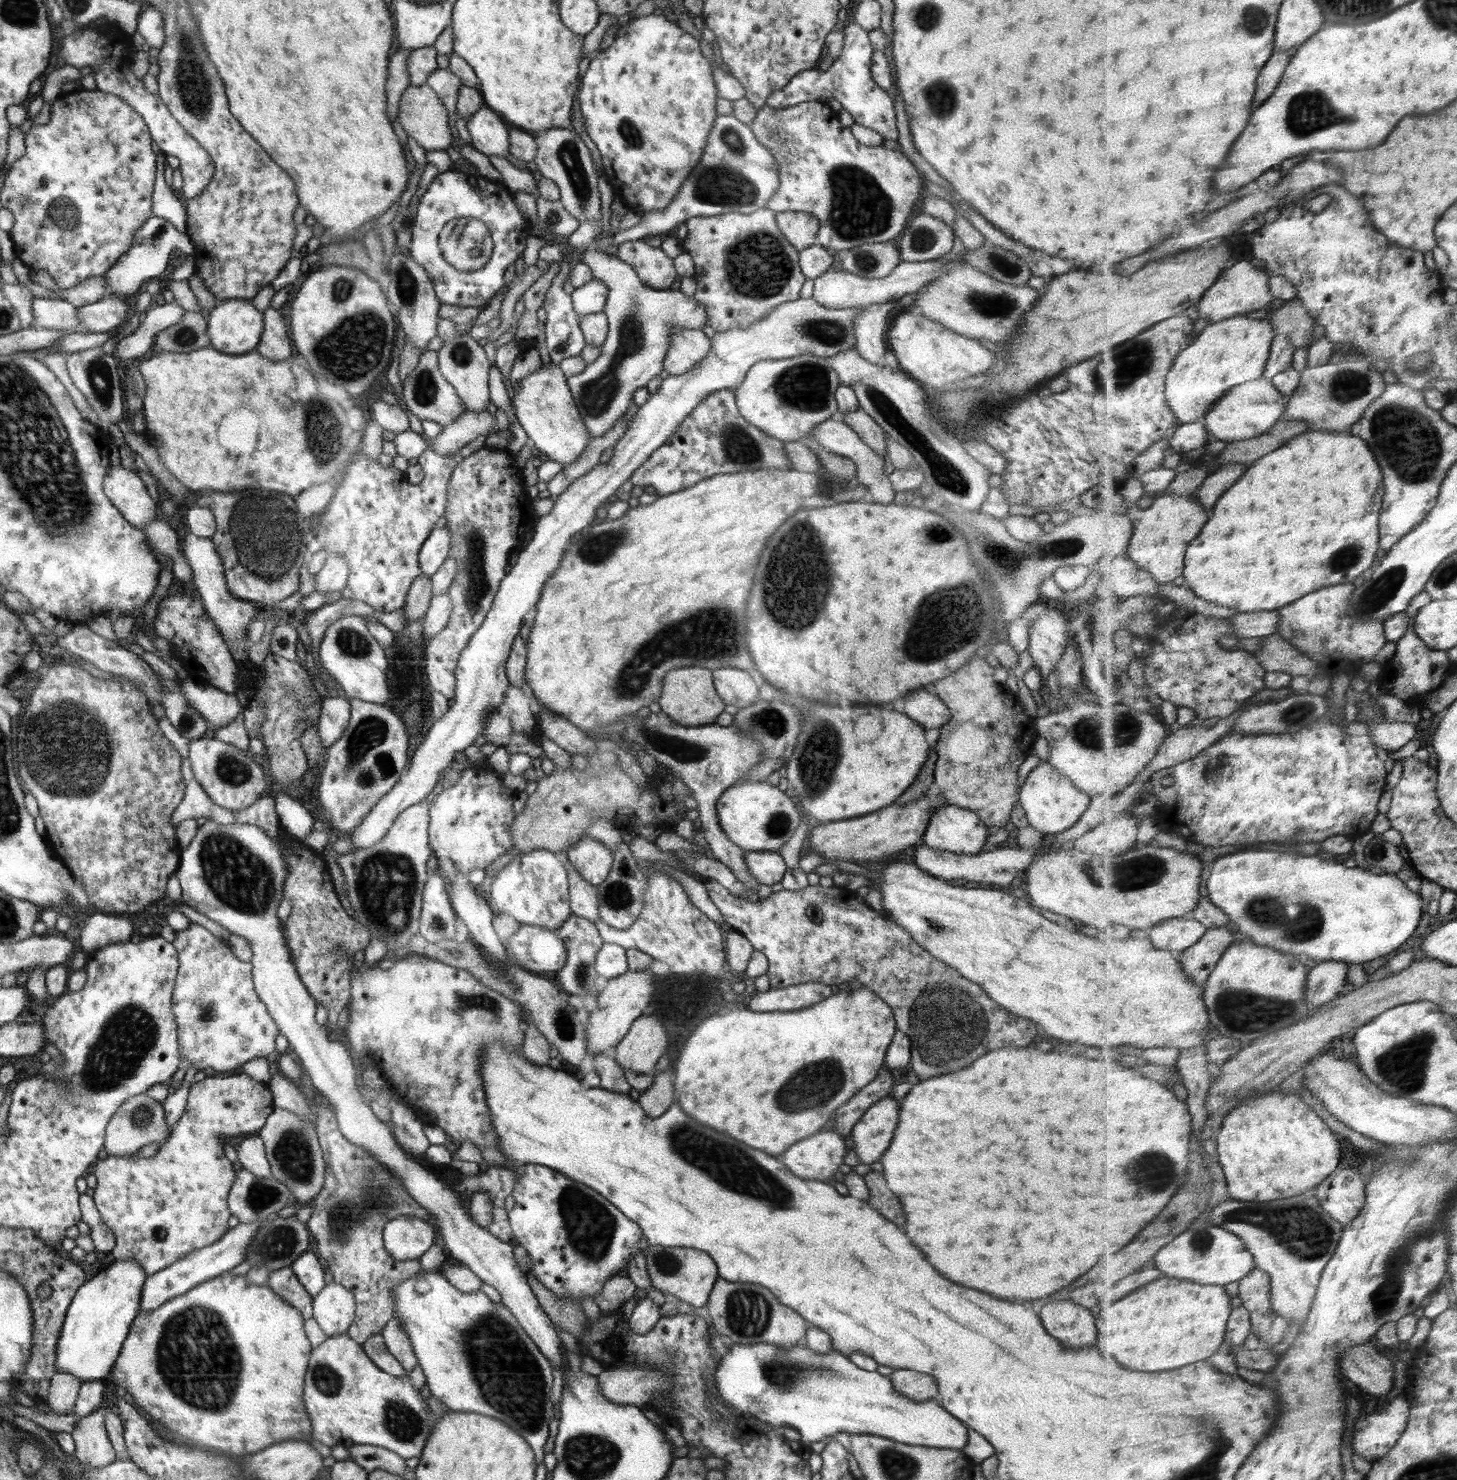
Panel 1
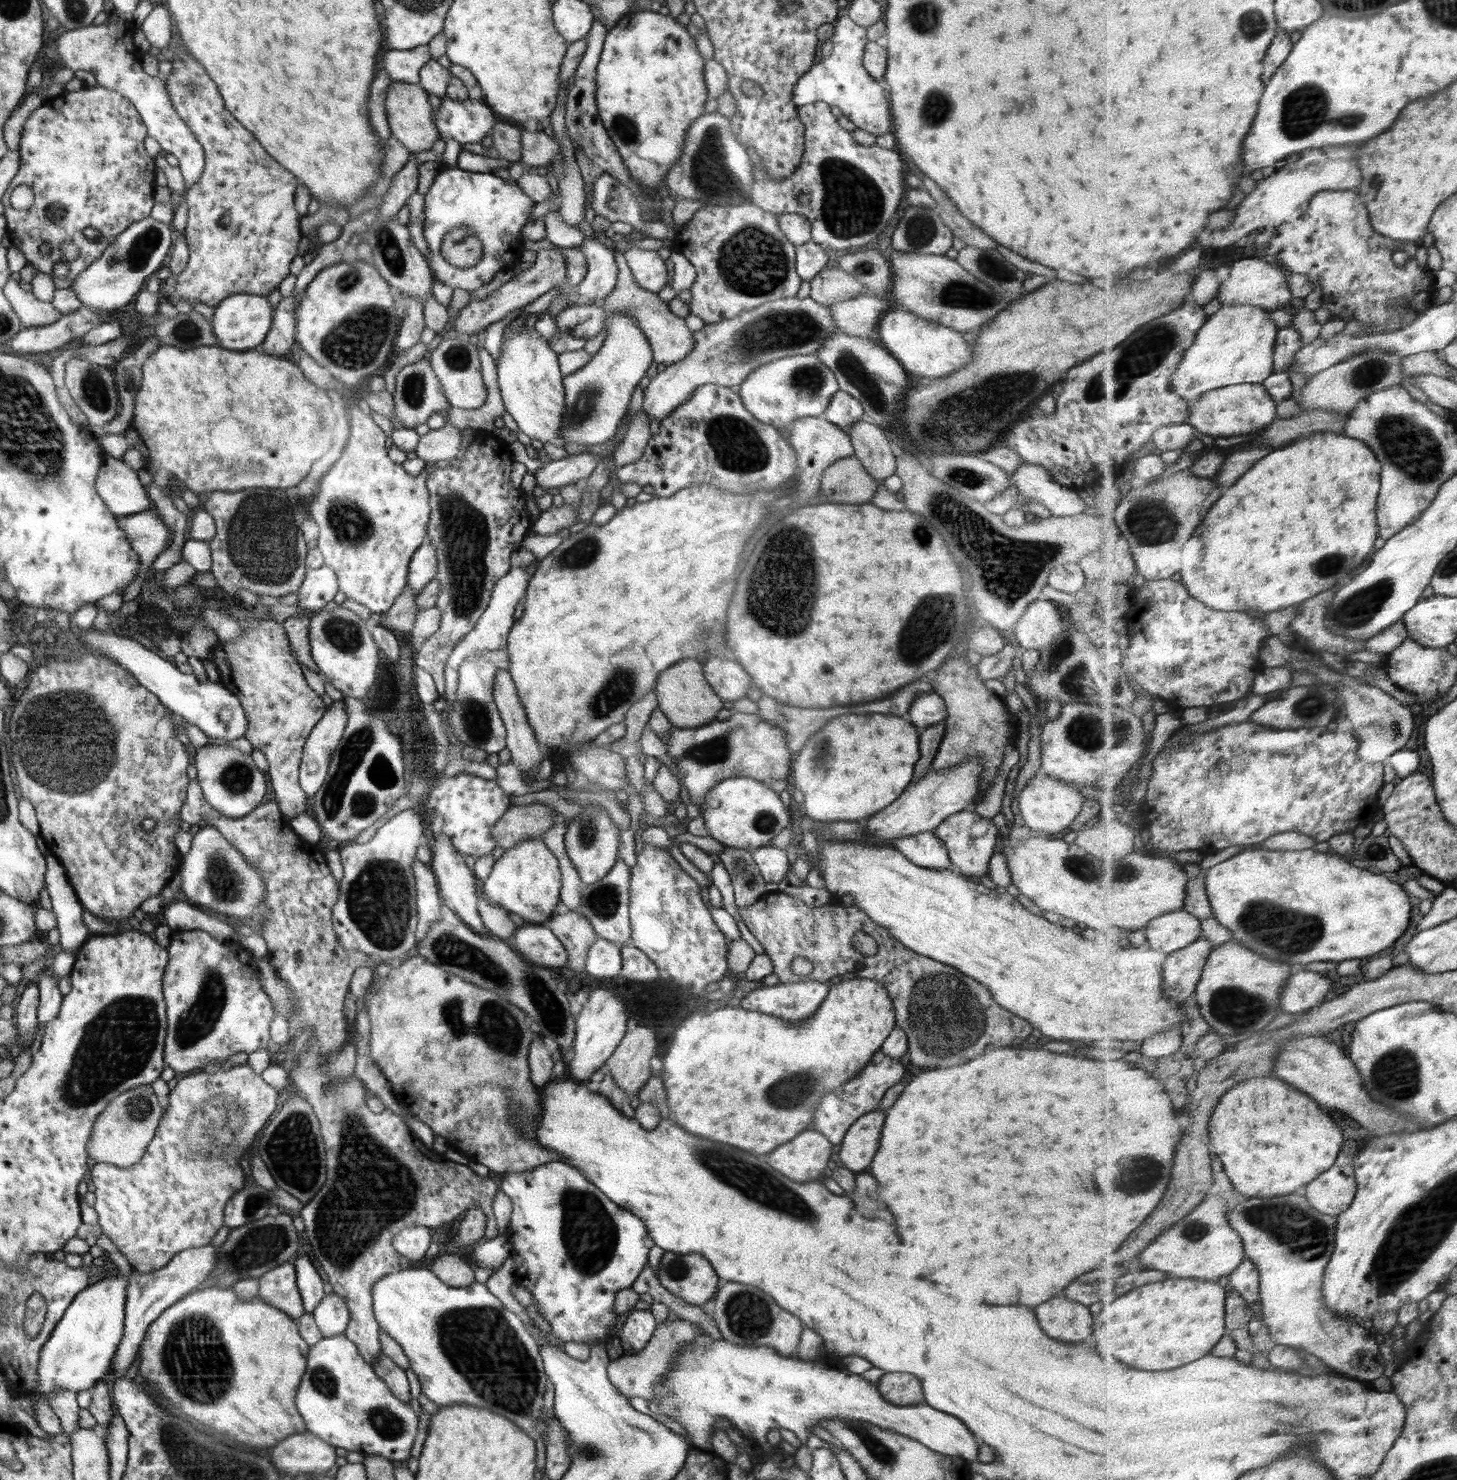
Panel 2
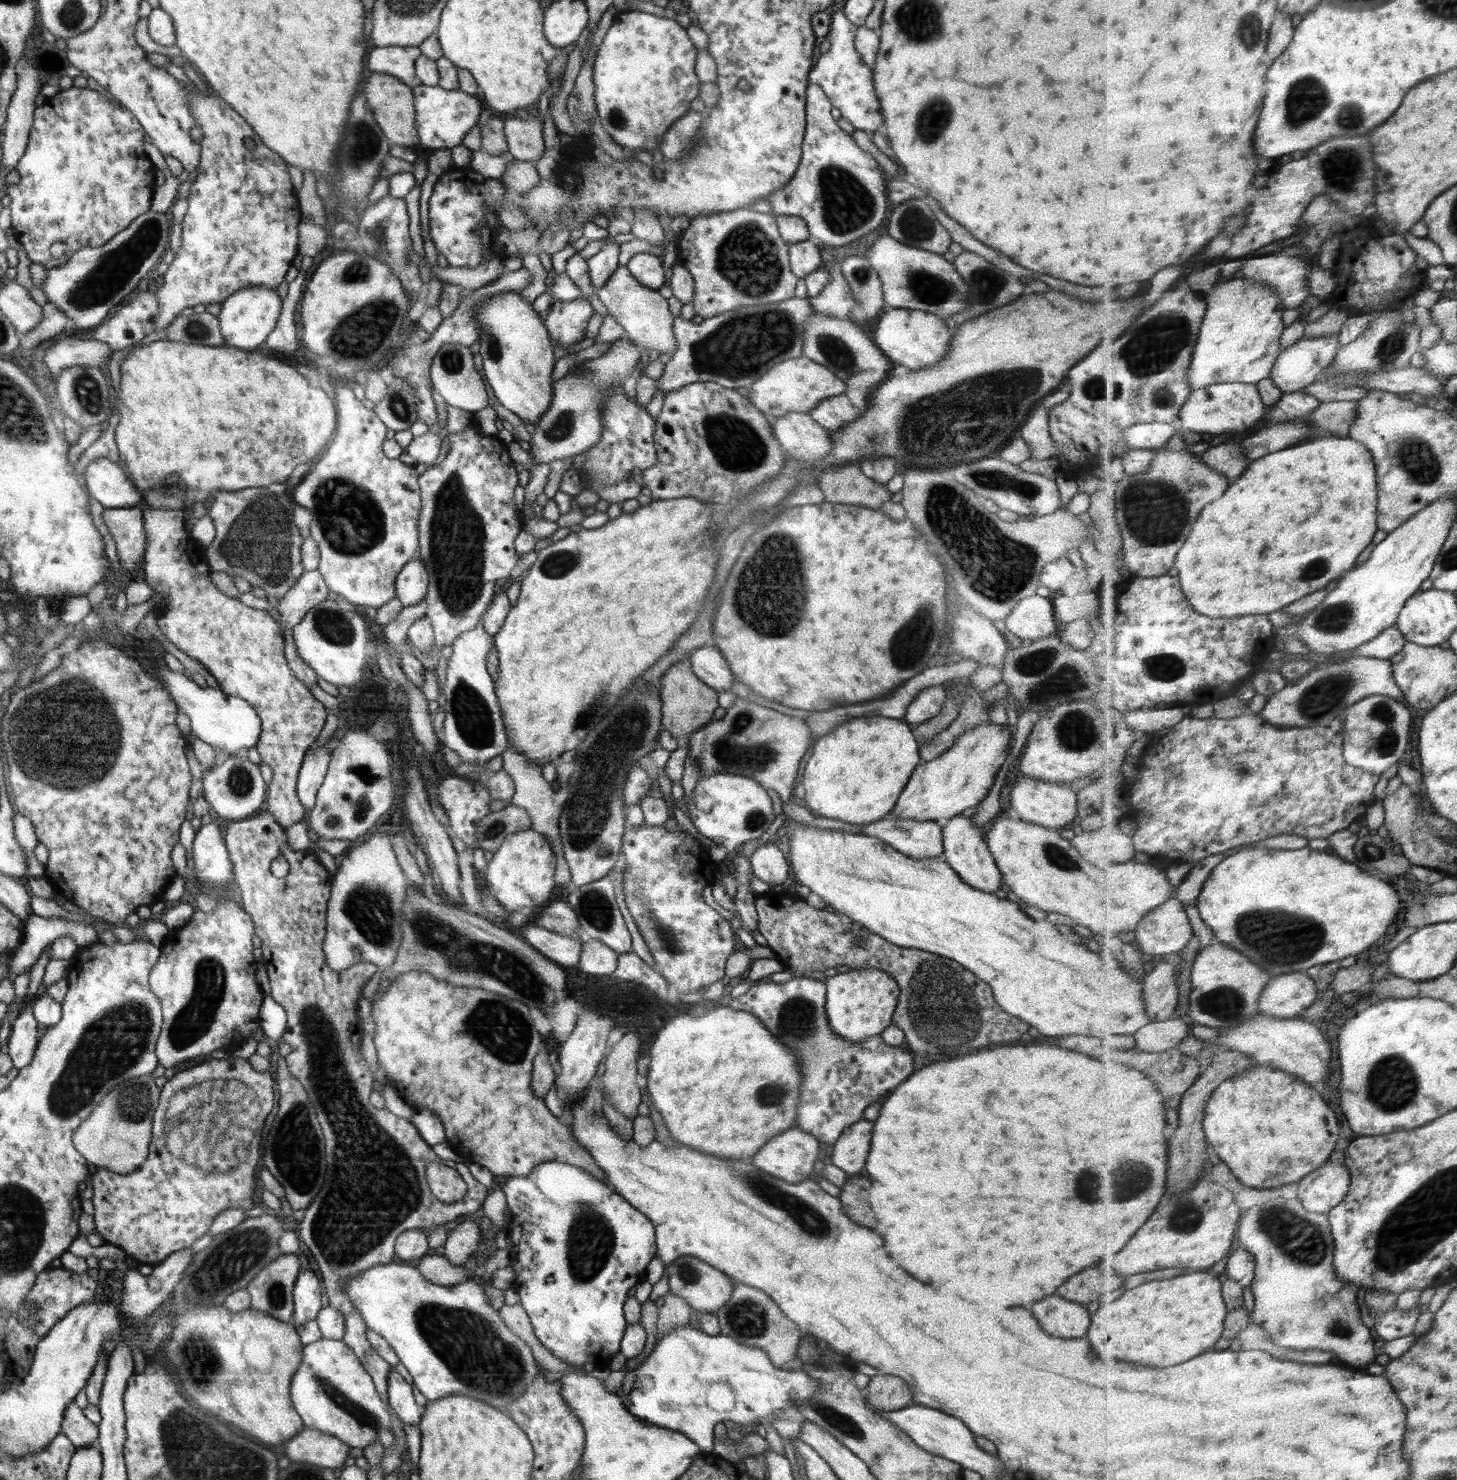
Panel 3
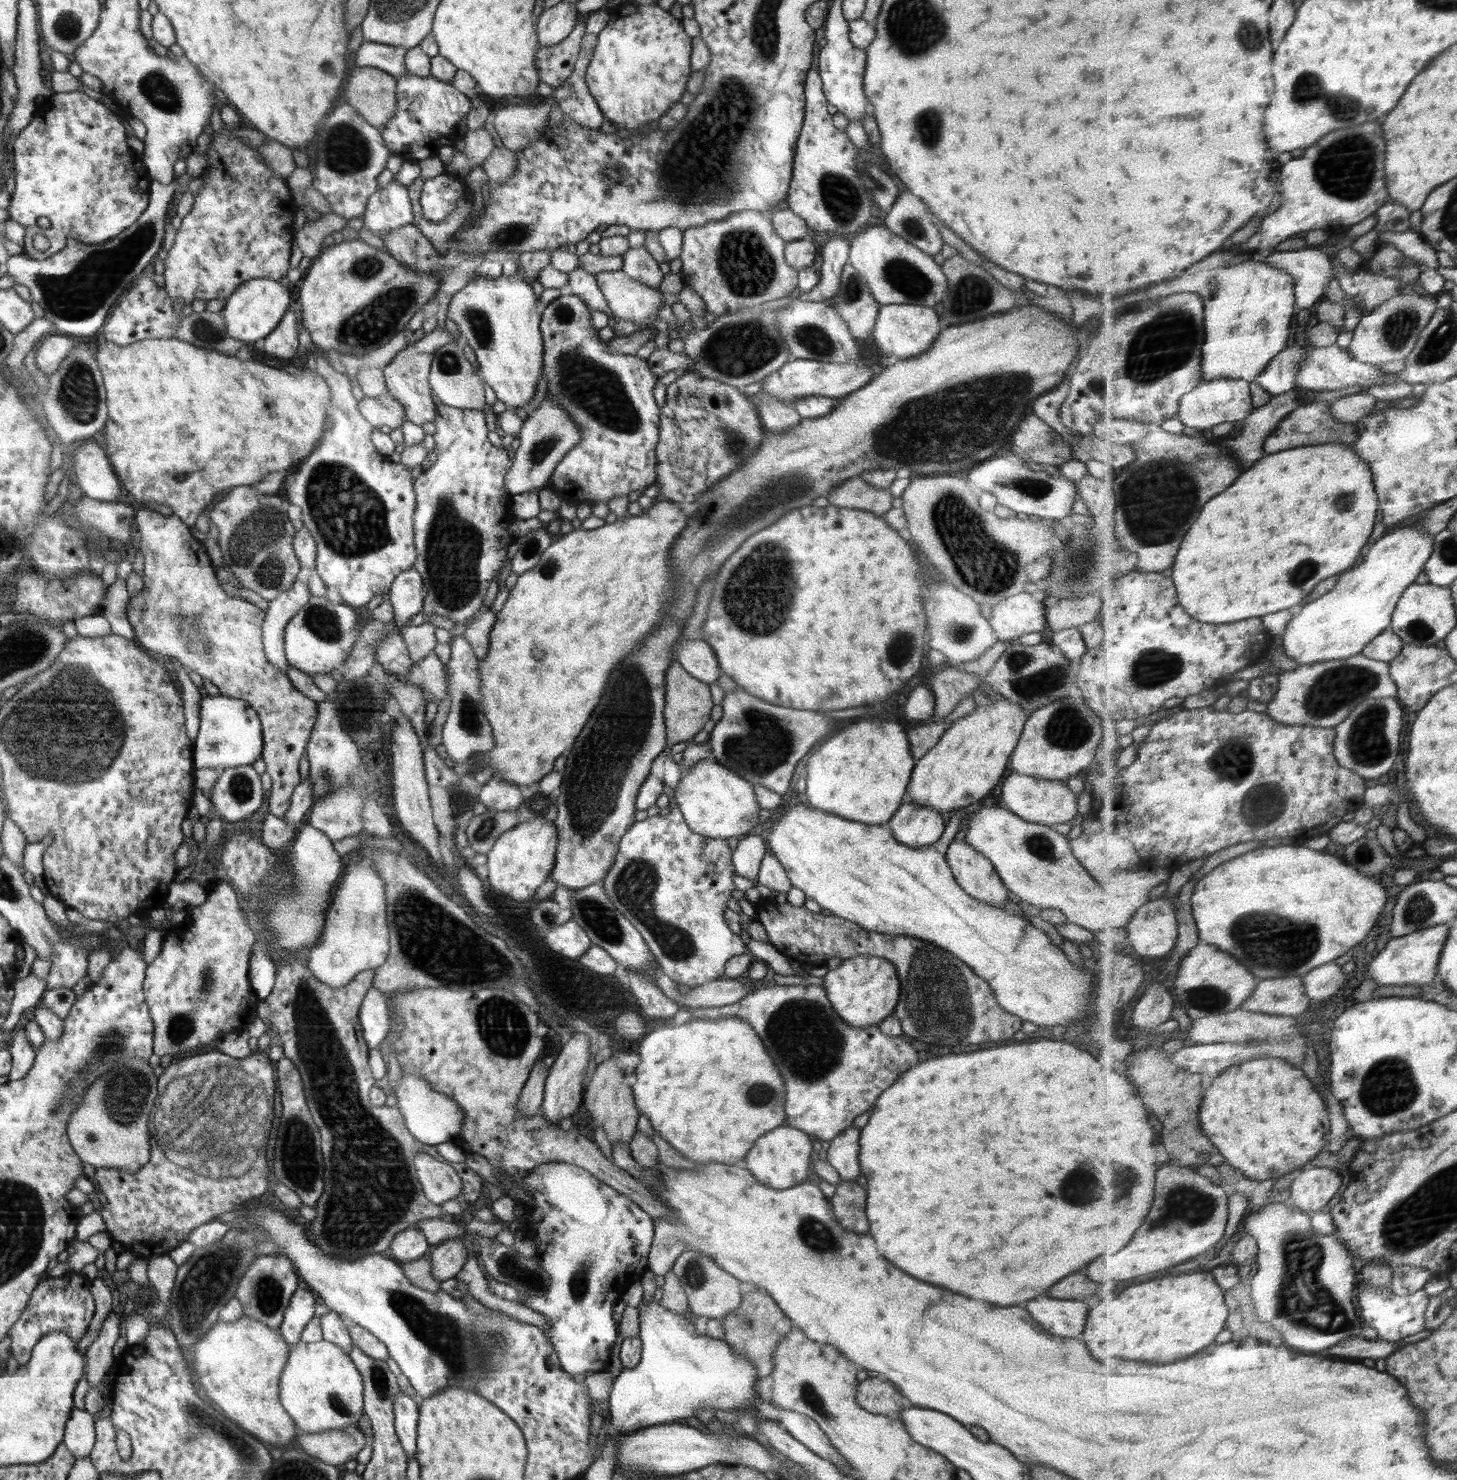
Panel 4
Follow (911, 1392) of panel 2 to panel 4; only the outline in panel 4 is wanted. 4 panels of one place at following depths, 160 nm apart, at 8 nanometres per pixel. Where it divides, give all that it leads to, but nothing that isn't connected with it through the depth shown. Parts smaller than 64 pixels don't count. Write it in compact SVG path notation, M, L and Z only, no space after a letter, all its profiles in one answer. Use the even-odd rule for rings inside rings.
M867 1377L858 1383L856 1402L874 1414L897 1415L902 1408L901 1392L883 1377Z

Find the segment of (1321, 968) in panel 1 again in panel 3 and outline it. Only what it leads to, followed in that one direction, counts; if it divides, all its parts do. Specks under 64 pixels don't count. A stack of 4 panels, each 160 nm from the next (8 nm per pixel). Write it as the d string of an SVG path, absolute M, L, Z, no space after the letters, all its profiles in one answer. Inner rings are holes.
M1308 972L1274 976L1263 992L1260 1008L1274 1017L1298 1017L1318 1000L1318 986Z

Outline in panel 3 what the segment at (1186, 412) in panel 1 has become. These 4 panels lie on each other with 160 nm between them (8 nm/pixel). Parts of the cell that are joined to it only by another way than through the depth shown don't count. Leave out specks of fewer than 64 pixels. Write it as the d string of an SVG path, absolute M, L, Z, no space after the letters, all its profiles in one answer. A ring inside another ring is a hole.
M1238 273L1226 282L1220 280L1204 297L1209 309L1190 370L1193 390L1222 382L1258 385L1270 378L1284 352L1283 334L1288 328L1284 314L1289 308L1284 306L1282 295L1267 286L1267 282L1243 278Z

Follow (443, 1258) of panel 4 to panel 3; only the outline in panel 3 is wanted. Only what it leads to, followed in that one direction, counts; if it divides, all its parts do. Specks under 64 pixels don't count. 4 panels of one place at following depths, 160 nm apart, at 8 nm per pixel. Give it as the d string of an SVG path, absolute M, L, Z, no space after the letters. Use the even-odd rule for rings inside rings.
M472 1219L464 1221L449 1232L443 1255L453 1265L464 1266L480 1242L483 1242L480 1225Z

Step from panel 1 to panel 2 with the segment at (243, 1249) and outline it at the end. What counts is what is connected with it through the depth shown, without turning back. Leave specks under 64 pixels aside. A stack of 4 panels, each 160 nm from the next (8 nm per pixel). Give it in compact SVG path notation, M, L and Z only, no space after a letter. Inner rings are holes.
M100 1234L97 1238L97 1245L104 1250L105 1258L116 1264L120 1274L127 1278L124 1330L112 1366L112 1371L118 1376L117 1379L120 1379L120 1376L126 1373L132 1362L137 1358L140 1343L144 1340L150 1324L171 1304L178 1302L180 1298L192 1292L194 1288L206 1285L204 1282L215 1269L219 1252L217 1247L212 1245L187 1248L177 1252L164 1268L144 1274L133 1269L128 1259L123 1256L112 1239L108 1238L106 1234Z

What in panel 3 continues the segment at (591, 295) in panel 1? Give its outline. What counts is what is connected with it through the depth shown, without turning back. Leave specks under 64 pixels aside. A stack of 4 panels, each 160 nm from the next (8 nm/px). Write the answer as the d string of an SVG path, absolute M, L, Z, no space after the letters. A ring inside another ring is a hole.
M608 241L599 252L596 252L587 260L589 277L591 283L600 289L604 283L611 277L611 274L618 268L620 244Z

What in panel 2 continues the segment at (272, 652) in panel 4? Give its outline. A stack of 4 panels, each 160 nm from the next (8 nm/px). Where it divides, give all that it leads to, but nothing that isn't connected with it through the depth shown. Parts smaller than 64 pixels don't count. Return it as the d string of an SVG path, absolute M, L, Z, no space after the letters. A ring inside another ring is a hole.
M328 566L318 569L307 568L305 578L297 588L298 615L311 615L333 604L338 593L336 574Z

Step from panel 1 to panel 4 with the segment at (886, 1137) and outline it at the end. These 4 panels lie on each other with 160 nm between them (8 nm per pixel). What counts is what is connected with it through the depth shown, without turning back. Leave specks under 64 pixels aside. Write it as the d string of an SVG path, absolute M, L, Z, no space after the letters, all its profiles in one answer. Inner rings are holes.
M850 1126L830 1141L826 1160L840 1176L841 1181L852 1182L860 1176L858 1150L861 1129Z

